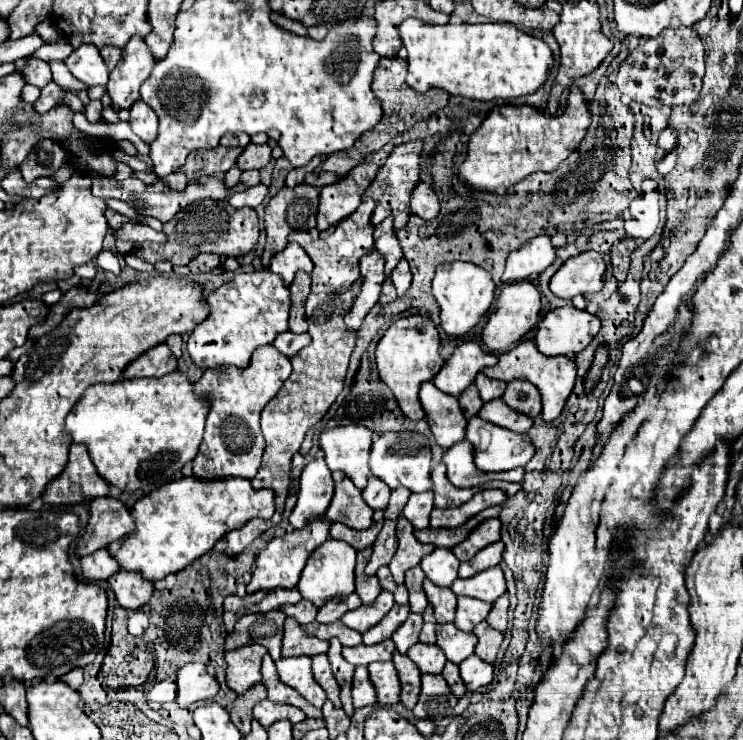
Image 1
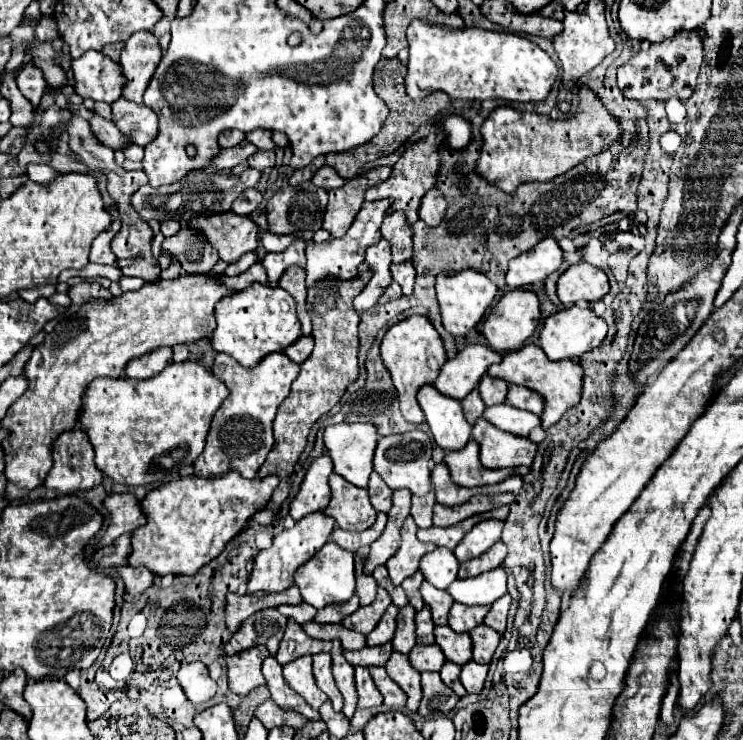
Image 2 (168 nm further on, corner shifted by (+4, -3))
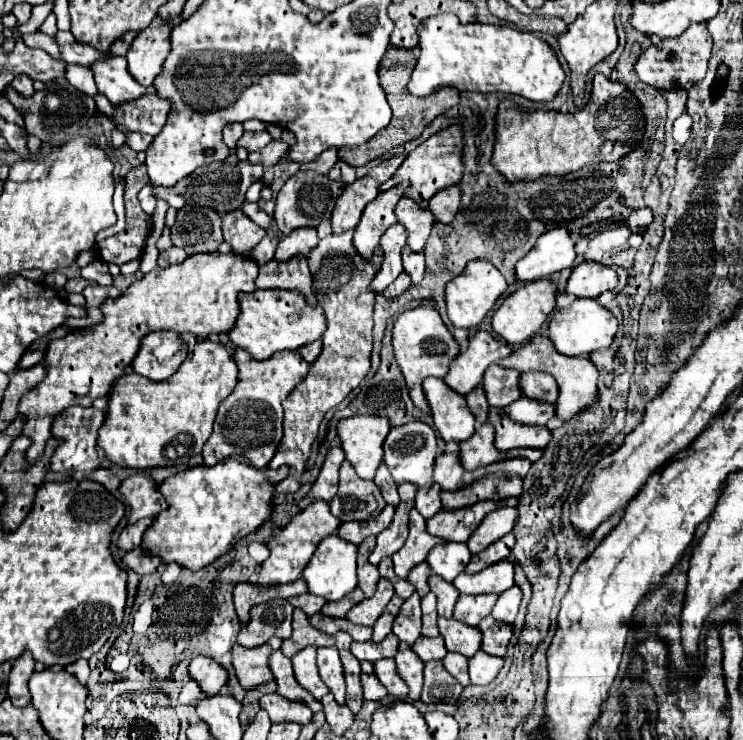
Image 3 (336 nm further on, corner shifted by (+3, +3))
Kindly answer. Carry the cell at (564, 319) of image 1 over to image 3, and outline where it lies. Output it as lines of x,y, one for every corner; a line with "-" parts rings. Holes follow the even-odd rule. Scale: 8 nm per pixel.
576,299
568,309
560,309
550,319
550,341
562,355
590,355
596,349
612,345
618,331
616,317
596,299

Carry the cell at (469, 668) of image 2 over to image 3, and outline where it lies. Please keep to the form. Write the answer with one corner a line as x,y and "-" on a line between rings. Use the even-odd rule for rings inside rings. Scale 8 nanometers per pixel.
478,651
474,657
470,657
470,679
474,685
488,685
496,679
502,667
504,667
502,657
494,657
494,655
486,655
484,651

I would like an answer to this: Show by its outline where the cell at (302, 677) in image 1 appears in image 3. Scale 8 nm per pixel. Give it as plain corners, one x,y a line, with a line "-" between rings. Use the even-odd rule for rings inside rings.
306,647
300,653
296,653
292,657
292,665
294,665
296,681
304,689
308,689
316,699
322,699
328,693
328,687
320,679
320,673
316,667
316,647

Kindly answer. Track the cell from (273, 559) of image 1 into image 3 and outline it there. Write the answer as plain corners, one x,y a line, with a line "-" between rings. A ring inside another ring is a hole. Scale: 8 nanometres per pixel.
322,499
314,501
310,507
306,507
298,515
294,515
292,521
286,527
282,527
280,533
274,535
268,541
270,557
262,563
258,583
262,583
262,585
280,585
280,583
290,583
290,581
298,579
302,575
306,563
314,555
314,549
318,547
318,543
324,537
336,533
336,529
340,527
340,523
342,521
330,513
330,505
326,501
322,501

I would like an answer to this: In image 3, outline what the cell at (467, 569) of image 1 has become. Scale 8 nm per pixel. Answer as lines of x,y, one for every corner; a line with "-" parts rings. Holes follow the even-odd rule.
510,533
510,535
504,535
502,539
498,539
496,543
492,543
492,545
490,545
488,549
484,549
482,553
472,555
472,559
470,559
466,571
468,571
468,573
478,573
478,571
482,571
482,569
486,569
486,567
490,567
490,565
494,565
494,563
498,563
498,561
510,557
514,543
516,543
516,539
514,539
512,533

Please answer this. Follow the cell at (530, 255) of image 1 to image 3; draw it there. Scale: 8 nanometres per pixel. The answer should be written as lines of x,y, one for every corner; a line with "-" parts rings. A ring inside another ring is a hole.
558,227
544,233
534,249
516,263
516,277
522,283
538,281
566,267
574,267
576,249
568,229

